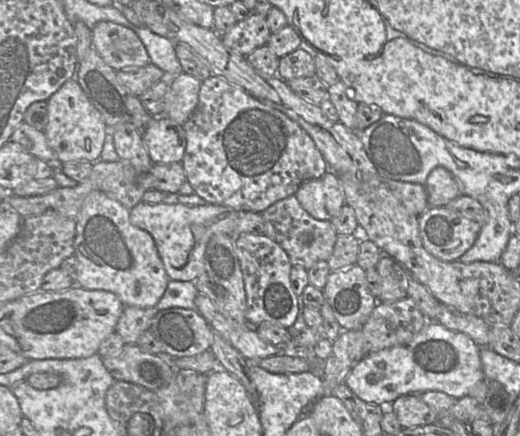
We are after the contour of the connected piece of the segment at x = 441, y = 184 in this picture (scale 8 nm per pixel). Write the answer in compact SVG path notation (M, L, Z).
M444 167L434 168L426 184L429 207L442 207L461 195L461 187L454 175Z

